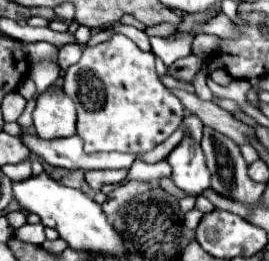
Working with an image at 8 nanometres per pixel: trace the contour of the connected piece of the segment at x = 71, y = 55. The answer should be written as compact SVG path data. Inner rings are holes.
M64 44L58 50L58 64L66 72L72 64L76 64L80 60L80 56L82 56L82 48L78 48L76 44Z

